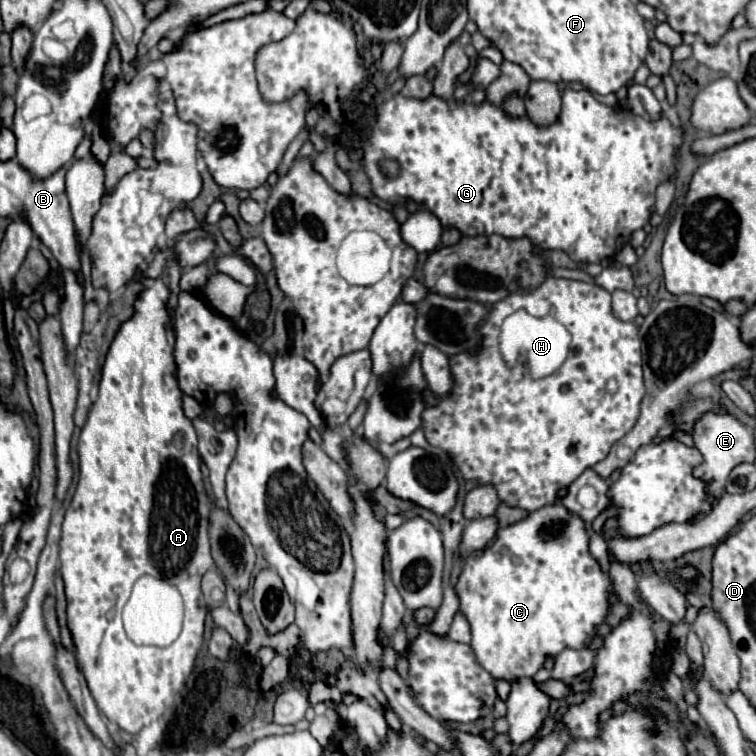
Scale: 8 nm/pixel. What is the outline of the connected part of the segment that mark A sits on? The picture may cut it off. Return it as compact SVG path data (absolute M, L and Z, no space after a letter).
M146 279L146 289L134 303L134 317L120 327L110 345L102 369L98 401L80 433L80 481L62 523L60 541L60 571L68 601L66 621L74 655L98 709L108 721L128 733L138 733L142 727L160 719L164 711L172 707L174 695L192 673L208 613L200 591L200 579L214 563L208 539L210 499L200 473L198 439L192 421L182 411L182 391L172 375L174 331L166 309L168 293L162 279Z

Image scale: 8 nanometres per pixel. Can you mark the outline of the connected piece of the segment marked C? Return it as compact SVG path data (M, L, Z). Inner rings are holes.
M556 503L530 513L514 525L498 529L496 537L484 549L466 557L456 583L460 613L466 615L470 623L470 647L476 661L494 679L514 681L520 677L534 677L548 655L558 655L566 647L588 647L594 637L594 627L604 623L608 613L608 593L614 591L608 575L590 557L588 541L582 519Z

